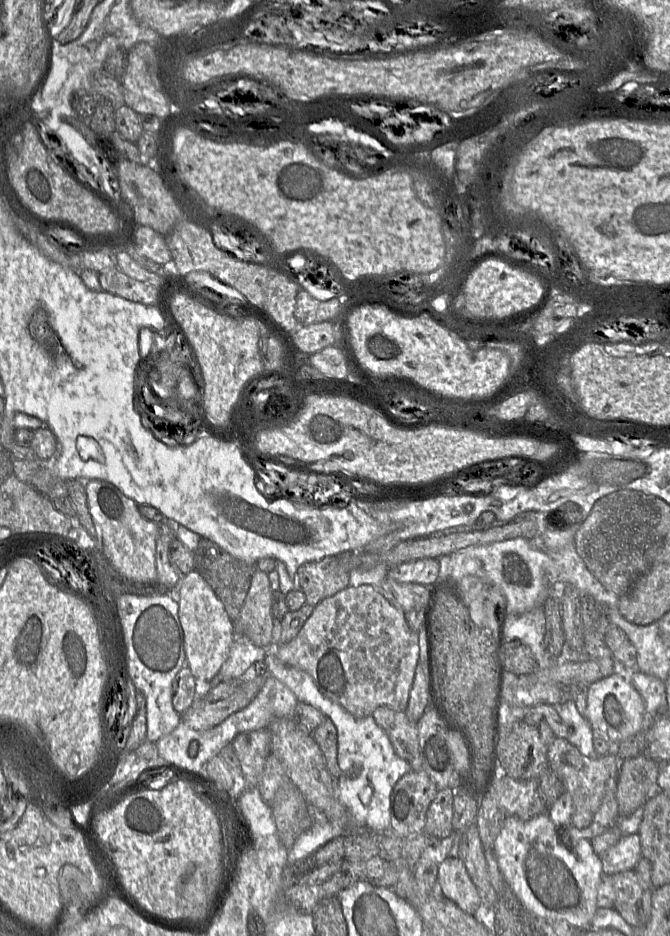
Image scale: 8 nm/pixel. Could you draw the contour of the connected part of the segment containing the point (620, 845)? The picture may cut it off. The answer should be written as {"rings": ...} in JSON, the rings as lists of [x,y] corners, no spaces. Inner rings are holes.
{"rings":[[[624,834],[618,843],[599,856],[604,875],[633,871],[642,858],[638,834]]]}

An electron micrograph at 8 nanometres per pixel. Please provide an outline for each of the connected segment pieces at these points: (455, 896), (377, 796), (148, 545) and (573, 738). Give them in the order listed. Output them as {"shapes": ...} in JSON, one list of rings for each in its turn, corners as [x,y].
{"shapes":[[[[448,856],[440,863],[437,883],[442,895],[466,913],[474,915],[481,905],[477,888],[457,856]]],[[[273,651],[268,652],[264,662],[269,675],[284,683],[299,702],[319,709],[334,723],[338,735],[340,768],[340,776],[337,779],[338,797],[354,817],[356,825],[362,825],[373,831],[390,830],[391,792],[395,784],[412,771],[410,764],[395,753],[389,737],[377,725],[372,715],[363,718],[354,717],[342,706],[325,697],[308,673],[282,663]]],[[[90,480],[86,486],[90,513],[102,535],[102,550],[113,567],[128,581],[157,580],[155,551],[159,525],[144,518],[138,504],[116,486]]],[[[574,699],[555,706],[560,717],[569,729],[567,740],[575,746],[582,755],[596,759],[593,741],[594,732],[586,717],[582,716]]]]}

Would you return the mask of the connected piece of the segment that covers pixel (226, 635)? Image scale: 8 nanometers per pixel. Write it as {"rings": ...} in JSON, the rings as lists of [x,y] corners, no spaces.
{"rings":[[[195,571],[184,575],[176,589],[179,619],[184,631],[186,665],[200,685],[209,685],[229,656],[236,639],[234,623],[212,588]]]}

